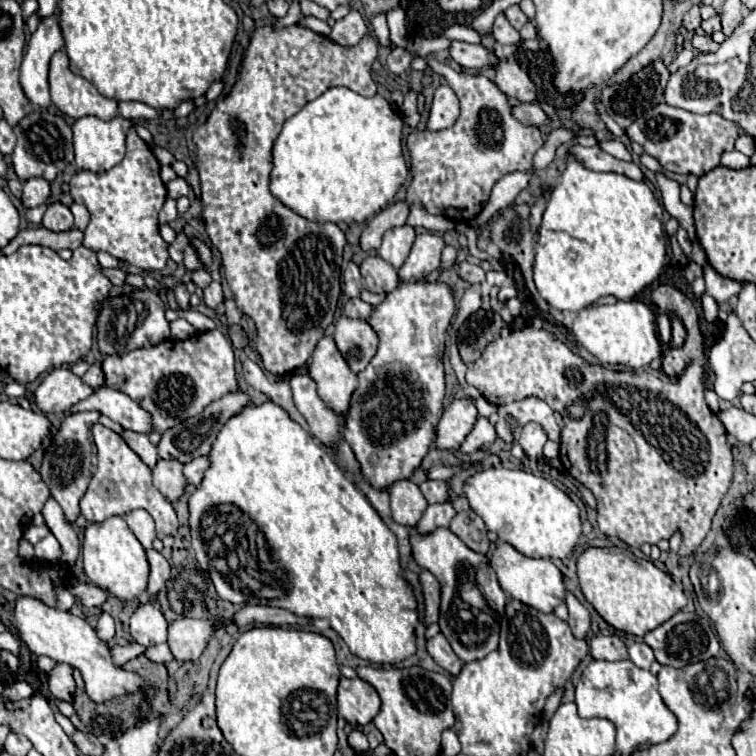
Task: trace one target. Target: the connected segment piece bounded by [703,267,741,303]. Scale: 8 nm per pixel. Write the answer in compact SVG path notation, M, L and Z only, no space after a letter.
M707 267L703 277L705 277L705 283L707 283L707 293L717 303L729 301L729 299L733 299L741 291L741 283L739 281L733 281L733 279L727 279L727 277L719 275L713 267Z

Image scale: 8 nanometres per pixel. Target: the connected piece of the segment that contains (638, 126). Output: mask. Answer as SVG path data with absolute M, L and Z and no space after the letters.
M659 103L651 111L643 113L627 127L627 137L639 143L645 153L655 157L667 173L695 175L701 177L713 167L719 165L719 157L725 151L733 151L735 139L739 137L739 125L723 119L717 113L695 115L685 109L669 107L667 103Z

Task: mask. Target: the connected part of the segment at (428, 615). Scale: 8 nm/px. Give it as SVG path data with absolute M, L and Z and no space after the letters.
M423 571L421 573L421 585L425 595L425 623L431 625L439 619L439 607L441 607L441 585L435 579L433 573Z

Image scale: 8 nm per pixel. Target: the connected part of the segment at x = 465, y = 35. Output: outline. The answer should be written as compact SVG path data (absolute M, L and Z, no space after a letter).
M453 25L449 27L445 33L445 37L453 39L453 41L465 41L465 43L481 43L481 37L477 35L477 31L473 31L467 25Z

